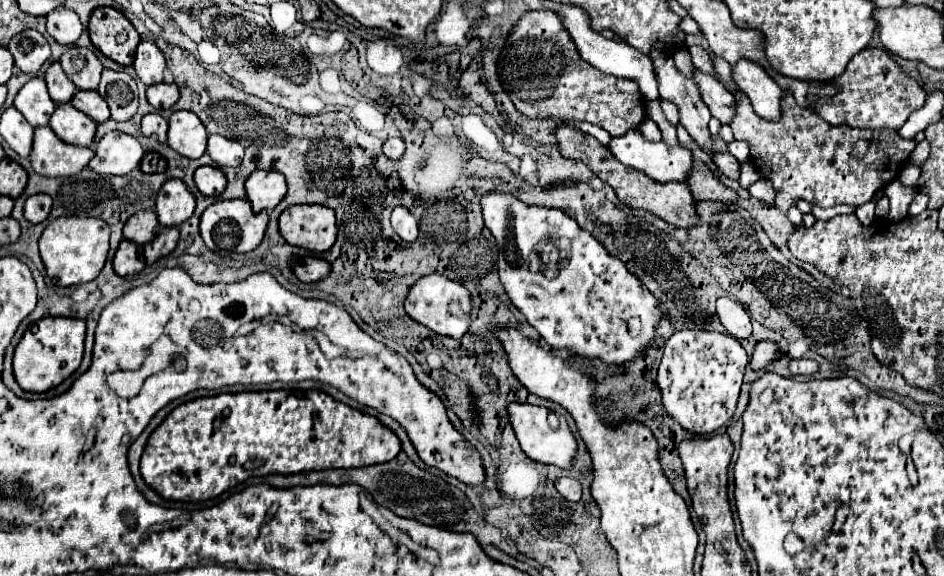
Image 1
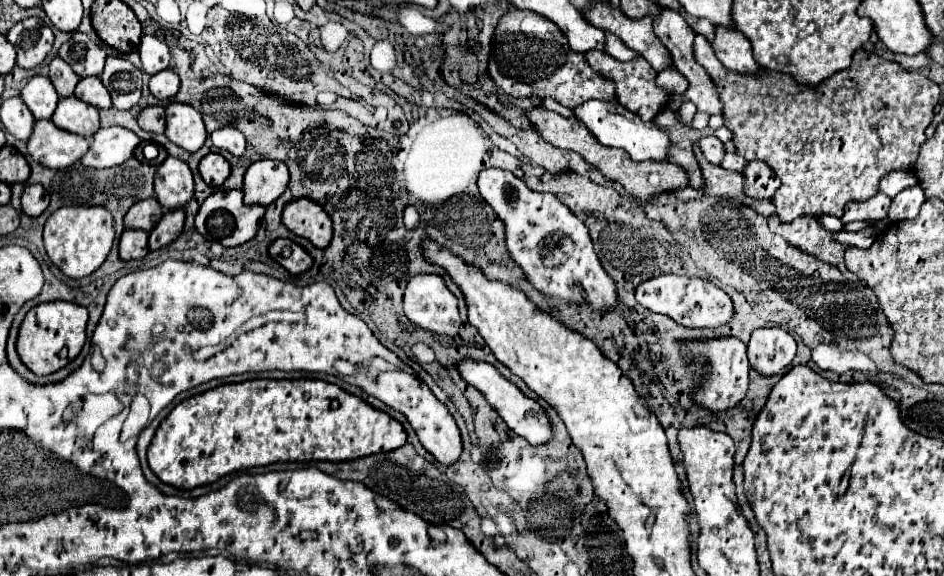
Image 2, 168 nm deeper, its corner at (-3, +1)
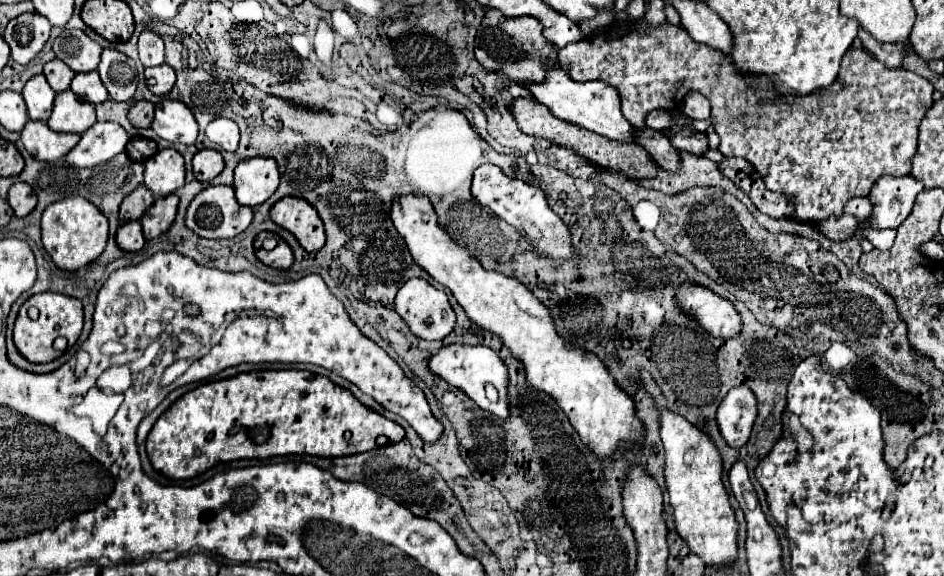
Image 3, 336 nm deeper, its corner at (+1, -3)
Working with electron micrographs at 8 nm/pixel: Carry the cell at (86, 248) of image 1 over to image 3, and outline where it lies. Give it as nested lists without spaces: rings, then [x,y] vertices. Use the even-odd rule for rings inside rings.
[[[68,197],[68,199],[64,199],[64,203],[52,203],[46,207],[46,211],[42,215],[42,245],[48,251],[48,255],[52,257],[52,261],[64,271],[78,271],[78,269],[90,265],[92,261],[96,261],[106,247],[106,241],[108,241],[106,217],[102,215],[102,211],[96,205],[92,205],[90,201],[86,201],[82,197]]]

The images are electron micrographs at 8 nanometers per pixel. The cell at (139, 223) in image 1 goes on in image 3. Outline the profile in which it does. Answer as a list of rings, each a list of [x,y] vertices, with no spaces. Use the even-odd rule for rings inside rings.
[[[138,187],[136,191],[132,191],[122,201],[122,205],[120,205],[120,223],[140,221],[142,213],[146,213],[146,209],[150,209],[152,203],[154,203],[154,195],[146,187]]]

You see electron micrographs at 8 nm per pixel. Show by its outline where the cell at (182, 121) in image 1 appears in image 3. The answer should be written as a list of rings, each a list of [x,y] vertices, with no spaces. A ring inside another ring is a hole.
[[[162,101],[156,103],[156,115],[152,129],[170,143],[192,145],[198,137],[198,123],[192,111],[182,105],[182,101]]]

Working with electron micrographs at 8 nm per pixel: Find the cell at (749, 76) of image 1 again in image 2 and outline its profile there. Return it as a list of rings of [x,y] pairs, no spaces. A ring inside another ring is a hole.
[[[716,27],[716,35],[712,41],[716,57],[724,67],[736,73],[758,73],[760,67],[752,57],[752,45],[748,37],[732,27]]]

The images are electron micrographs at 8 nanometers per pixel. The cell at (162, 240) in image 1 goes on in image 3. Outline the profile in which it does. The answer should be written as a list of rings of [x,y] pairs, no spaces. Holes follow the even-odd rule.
[[[168,195],[168,197],[154,201],[154,205],[144,213],[144,217],[140,221],[146,241],[164,235],[172,227],[174,219],[176,219],[176,209],[178,209],[176,195]]]

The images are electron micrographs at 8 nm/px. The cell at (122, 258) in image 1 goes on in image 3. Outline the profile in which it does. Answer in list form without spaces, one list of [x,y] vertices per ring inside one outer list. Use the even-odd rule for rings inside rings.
[[[130,221],[130,223],[120,225],[116,233],[116,243],[124,251],[140,251],[144,247],[140,221]]]

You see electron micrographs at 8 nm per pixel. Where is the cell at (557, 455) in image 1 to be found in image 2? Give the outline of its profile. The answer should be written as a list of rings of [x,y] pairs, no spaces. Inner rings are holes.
[[[462,359],[456,363],[456,369],[460,373],[460,377],[476,387],[486,399],[488,403],[496,409],[496,413],[502,417],[502,421],[514,431],[518,433],[520,437],[528,439],[532,445],[538,445],[538,443],[544,443],[546,439],[552,437],[552,427],[550,427],[550,421],[544,413],[544,409],[530,397],[526,397],[512,381],[508,381],[494,365],[486,363],[486,361],[478,361],[478,359]]]

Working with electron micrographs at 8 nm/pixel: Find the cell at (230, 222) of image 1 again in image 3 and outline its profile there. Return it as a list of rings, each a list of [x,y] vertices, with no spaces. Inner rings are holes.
[[[226,185],[206,187],[202,193],[198,193],[194,197],[194,201],[190,203],[190,207],[186,211],[188,229],[192,229],[196,235],[200,235],[204,239],[218,239],[218,241],[220,239],[234,239],[236,235],[240,235],[242,231],[248,229],[252,219],[254,219],[252,209],[238,205],[238,201],[234,197],[234,189],[226,187]]]

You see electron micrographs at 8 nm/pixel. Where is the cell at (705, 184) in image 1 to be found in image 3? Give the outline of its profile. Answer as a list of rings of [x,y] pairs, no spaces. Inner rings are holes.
[[[646,127],[646,131],[636,131],[636,141],[642,143],[642,147],[658,161],[658,165],[666,171],[680,169],[680,151],[676,151],[670,145],[670,139],[662,135],[660,131],[652,131]]]

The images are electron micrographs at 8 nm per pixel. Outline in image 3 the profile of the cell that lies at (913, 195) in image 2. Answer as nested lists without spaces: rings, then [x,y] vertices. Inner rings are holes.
[[[912,175],[906,177],[880,177],[870,191],[874,211],[870,215],[878,229],[898,227],[912,211],[912,205],[922,191],[922,183]]]

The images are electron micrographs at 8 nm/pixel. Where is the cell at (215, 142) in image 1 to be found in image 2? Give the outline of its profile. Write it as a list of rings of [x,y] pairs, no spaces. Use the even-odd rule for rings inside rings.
[[[230,125],[222,127],[222,129],[216,129],[212,133],[212,141],[218,149],[230,151],[234,157],[240,157],[244,153],[244,147],[246,147],[244,135],[236,127],[230,127]]]

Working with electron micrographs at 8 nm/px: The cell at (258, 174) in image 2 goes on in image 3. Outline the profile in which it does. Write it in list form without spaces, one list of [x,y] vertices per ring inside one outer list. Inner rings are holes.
[[[252,157],[238,163],[234,171],[234,191],[240,205],[262,205],[280,185],[278,165],[270,157]]]

